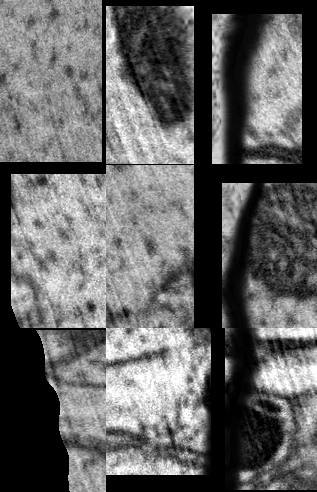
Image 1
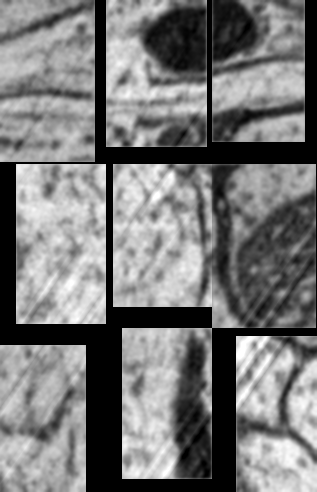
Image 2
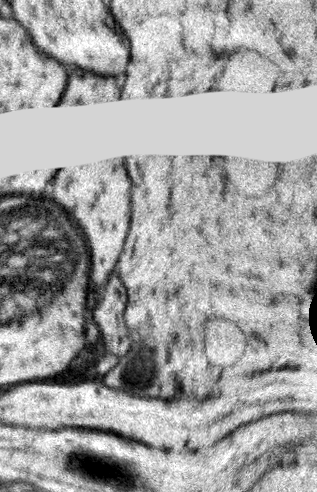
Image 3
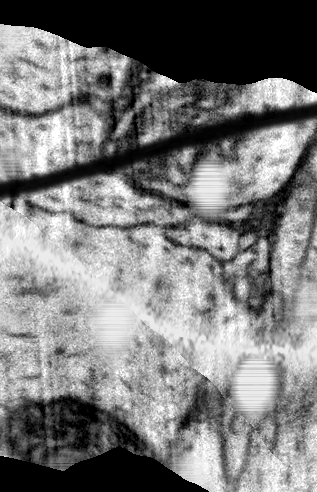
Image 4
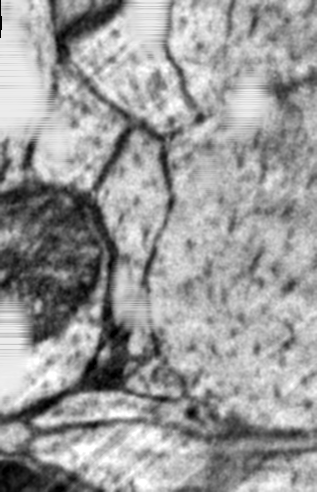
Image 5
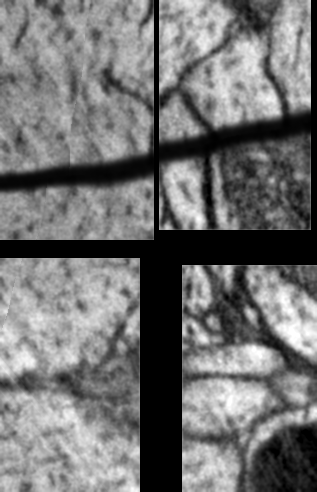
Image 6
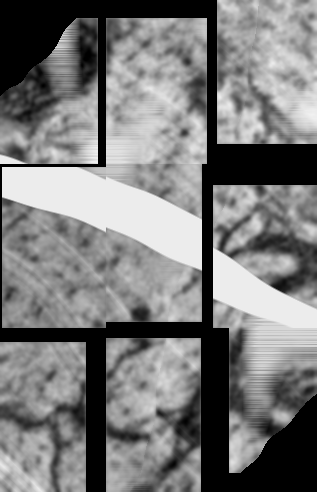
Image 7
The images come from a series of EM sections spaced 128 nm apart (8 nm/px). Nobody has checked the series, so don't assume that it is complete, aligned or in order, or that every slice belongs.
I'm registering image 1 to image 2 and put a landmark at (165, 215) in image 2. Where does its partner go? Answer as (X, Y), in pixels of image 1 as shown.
(177, 226)

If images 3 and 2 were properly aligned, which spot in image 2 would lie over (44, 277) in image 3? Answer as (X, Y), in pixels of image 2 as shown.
(278, 247)

